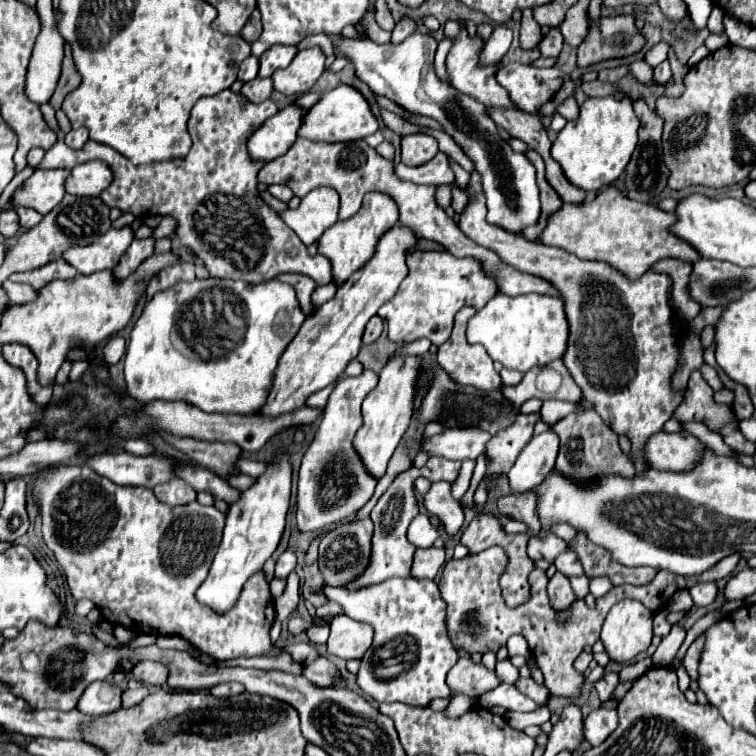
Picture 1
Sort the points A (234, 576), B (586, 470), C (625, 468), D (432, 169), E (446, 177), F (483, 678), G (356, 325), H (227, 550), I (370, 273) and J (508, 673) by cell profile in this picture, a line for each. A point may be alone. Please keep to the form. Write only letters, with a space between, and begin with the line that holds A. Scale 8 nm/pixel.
A H
B C
D E
F
G I
J

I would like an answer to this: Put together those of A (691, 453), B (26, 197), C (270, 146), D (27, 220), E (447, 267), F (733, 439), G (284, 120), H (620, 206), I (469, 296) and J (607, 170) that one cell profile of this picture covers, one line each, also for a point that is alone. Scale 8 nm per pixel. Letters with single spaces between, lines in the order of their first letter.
A
B
C G
D
E I
F
H
J

